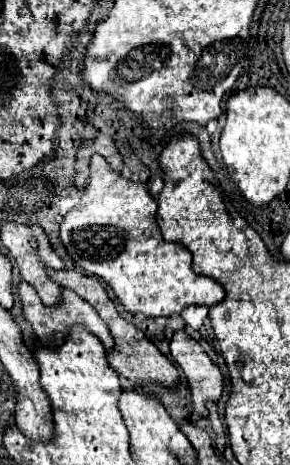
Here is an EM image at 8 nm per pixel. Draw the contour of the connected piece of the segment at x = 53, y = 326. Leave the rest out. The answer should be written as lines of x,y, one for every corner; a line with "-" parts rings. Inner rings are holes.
20,281
16,285
18,289
18,297
20,297
20,303
22,303
22,311
24,311
24,317
26,321
30,321
30,325
34,327
34,333
36,337
40,339
40,343
46,343
46,345
52,345
56,347
64,337
66,337
66,327
72,325
72,323
82,323
86,325
90,331
94,331
94,335
98,335
98,339
102,341
102,345
106,349
110,349
114,343
106,323
102,323
100,315
94,311
94,307
90,303
86,303
78,293
70,291
70,289
62,289
62,295
60,295
60,301
56,305
44,305
40,299
38,299
38,293
34,291
34,287
30,287
26,281

